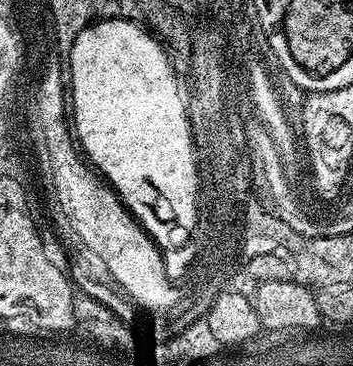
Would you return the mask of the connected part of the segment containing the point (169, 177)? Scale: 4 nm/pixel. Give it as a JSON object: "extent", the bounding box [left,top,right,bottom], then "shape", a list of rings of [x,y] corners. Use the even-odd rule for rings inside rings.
{"extent":[69,18,199,228],"shape":[[[123,18],[93,21],[77,36],[70,51],[69,106],[72,111],[75,109],[73,129],[83,134],[83,142],[95,154],[95,162],[108,170],[125,204],[150,213],[151,206],[163,202],[162,213],[181,228],[186,222],[198,220],[195,199],[199,196],[199,179],[195,176],[195,166],[189,164],[187,125],[181,124],[186,104],[182,102],[179,85],[159,39],[138,22]]]}

